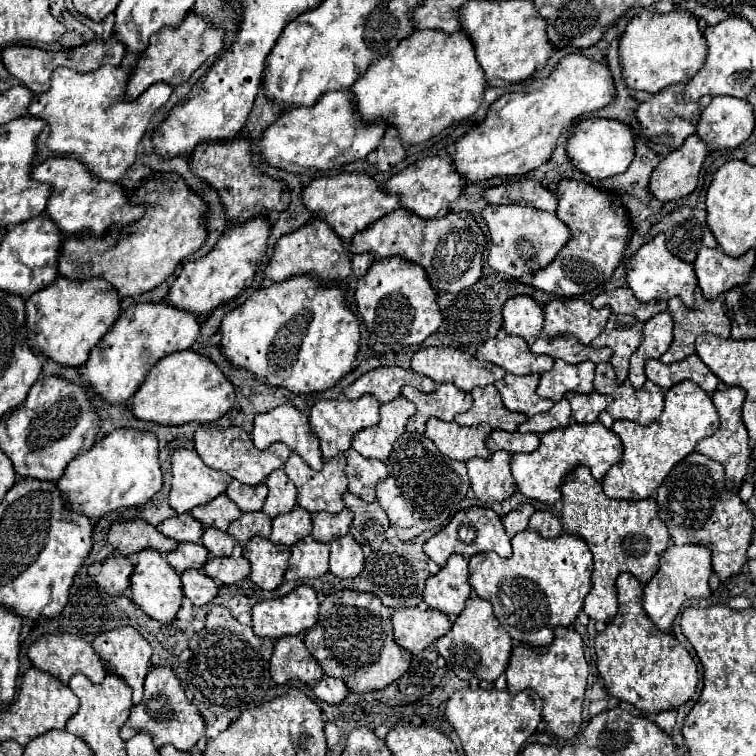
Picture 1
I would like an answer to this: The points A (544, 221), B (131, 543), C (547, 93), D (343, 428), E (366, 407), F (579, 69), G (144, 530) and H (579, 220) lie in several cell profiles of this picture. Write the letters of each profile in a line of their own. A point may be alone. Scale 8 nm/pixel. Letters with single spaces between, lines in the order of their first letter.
A
B G
C F
D E
H

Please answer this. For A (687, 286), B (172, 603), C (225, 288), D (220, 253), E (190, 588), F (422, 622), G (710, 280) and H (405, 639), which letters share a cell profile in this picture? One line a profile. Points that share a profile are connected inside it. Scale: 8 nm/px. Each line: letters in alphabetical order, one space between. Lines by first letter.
A
B
C D
E
F H
G

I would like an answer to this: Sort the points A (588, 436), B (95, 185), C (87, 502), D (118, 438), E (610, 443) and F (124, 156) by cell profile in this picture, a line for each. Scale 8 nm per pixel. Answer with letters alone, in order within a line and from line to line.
A E
B
C D
F

